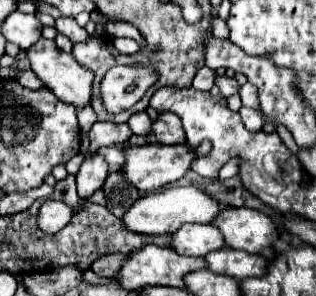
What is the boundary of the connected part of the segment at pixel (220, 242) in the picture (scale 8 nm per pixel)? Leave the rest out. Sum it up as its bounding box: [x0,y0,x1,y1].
[171,224,225,258]

